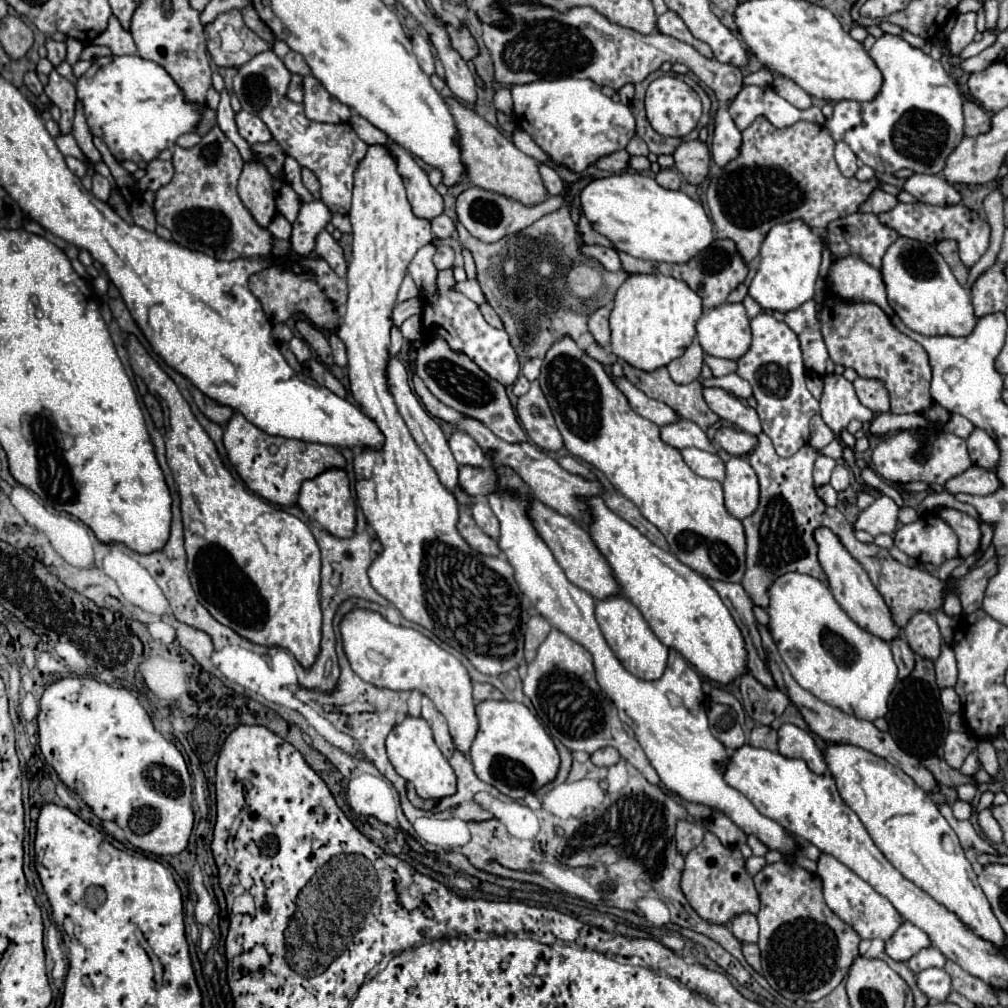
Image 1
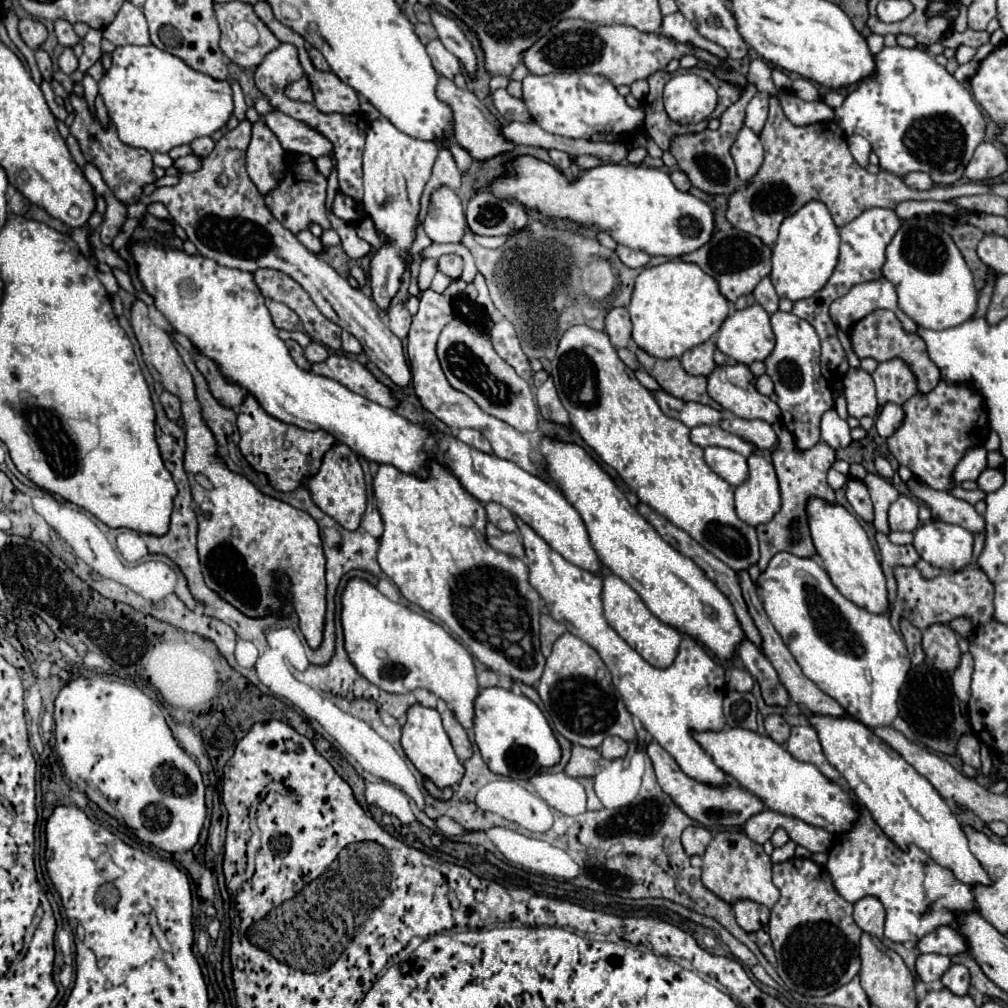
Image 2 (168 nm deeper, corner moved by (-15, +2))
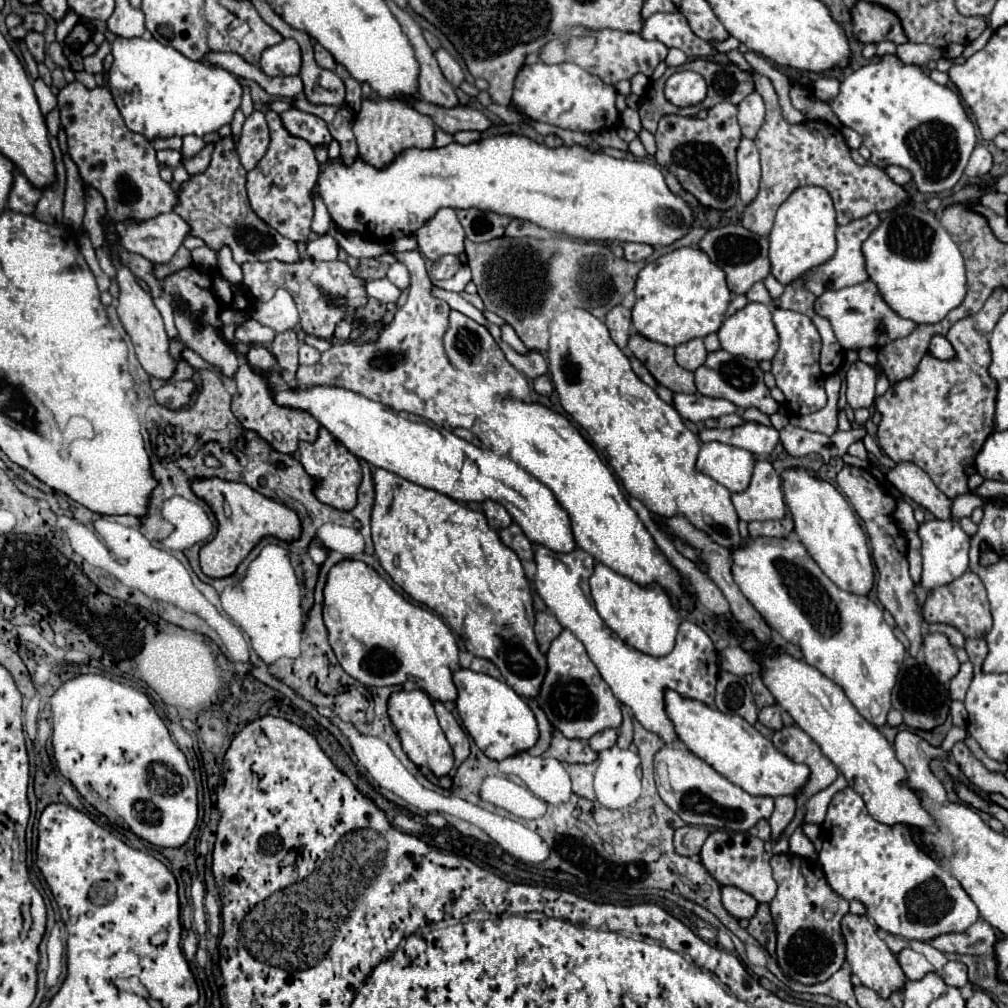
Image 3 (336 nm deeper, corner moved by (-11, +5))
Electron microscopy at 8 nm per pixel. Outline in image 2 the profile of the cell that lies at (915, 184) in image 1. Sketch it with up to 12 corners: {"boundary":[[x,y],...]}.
{"boundary":[[908,173],[904,183],[914,189],[932,189],[928,173]]}

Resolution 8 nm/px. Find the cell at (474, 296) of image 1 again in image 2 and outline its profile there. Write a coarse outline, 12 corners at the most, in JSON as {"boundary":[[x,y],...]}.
{"boundary":[[438,271],[432,279],[432,289],[444,293],[456,279]]}

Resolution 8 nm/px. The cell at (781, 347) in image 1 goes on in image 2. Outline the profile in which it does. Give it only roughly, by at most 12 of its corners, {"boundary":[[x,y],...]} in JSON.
{"boundary":[[776,311],[764,361],[796,449],[820,441],[834,405],[820,373],[820,339]]}

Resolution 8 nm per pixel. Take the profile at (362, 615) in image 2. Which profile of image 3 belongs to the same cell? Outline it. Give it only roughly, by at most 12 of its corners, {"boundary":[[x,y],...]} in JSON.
{"boundary":[[362,560],[324,586],[346,674],[456,698],[458,644]]}

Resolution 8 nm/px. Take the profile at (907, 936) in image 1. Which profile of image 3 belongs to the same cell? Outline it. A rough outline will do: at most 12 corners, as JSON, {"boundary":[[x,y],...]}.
{"boundary":[[988,922],[968,932],[938,936],[930,944],[940,952],[994,954],[1000,940]]}

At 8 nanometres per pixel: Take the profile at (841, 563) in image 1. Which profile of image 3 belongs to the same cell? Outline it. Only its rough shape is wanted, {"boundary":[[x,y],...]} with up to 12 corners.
{"boundary":[[806,468],[780,474],[794,532],[840,588],[868,594],[848,500]]}

